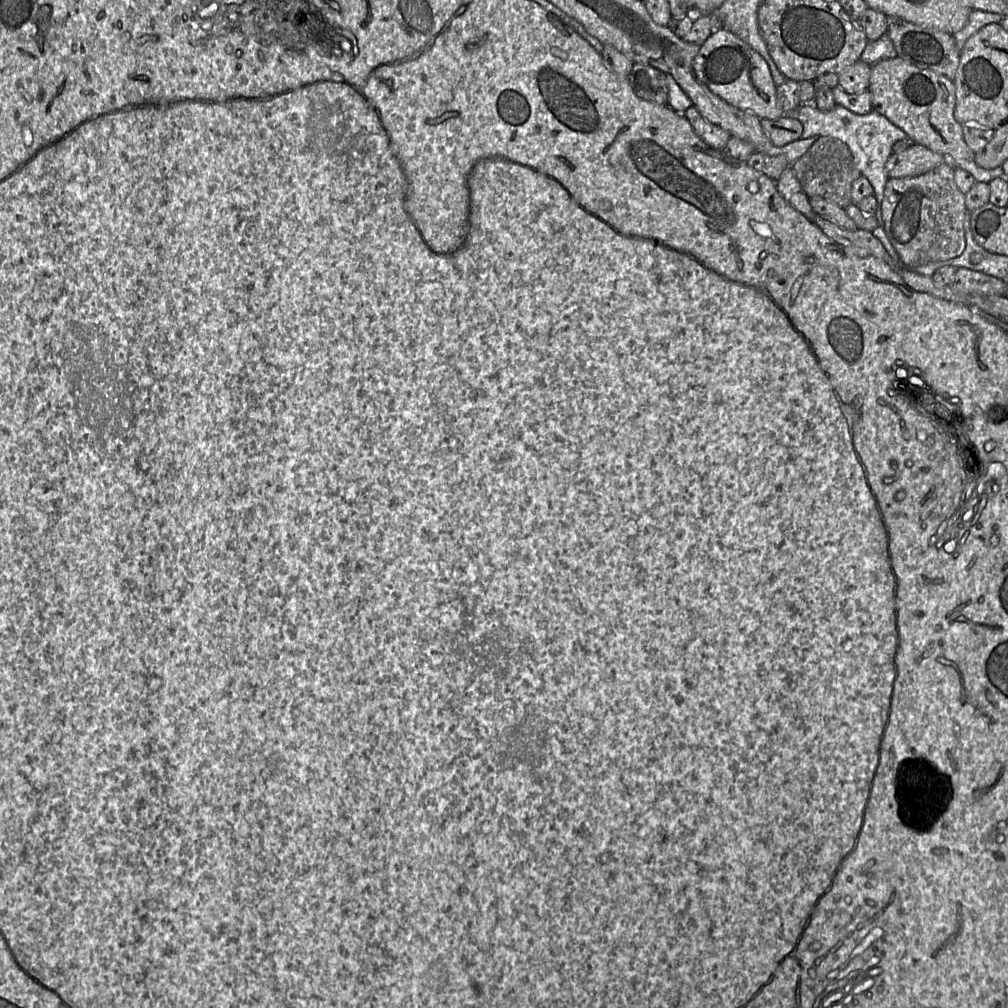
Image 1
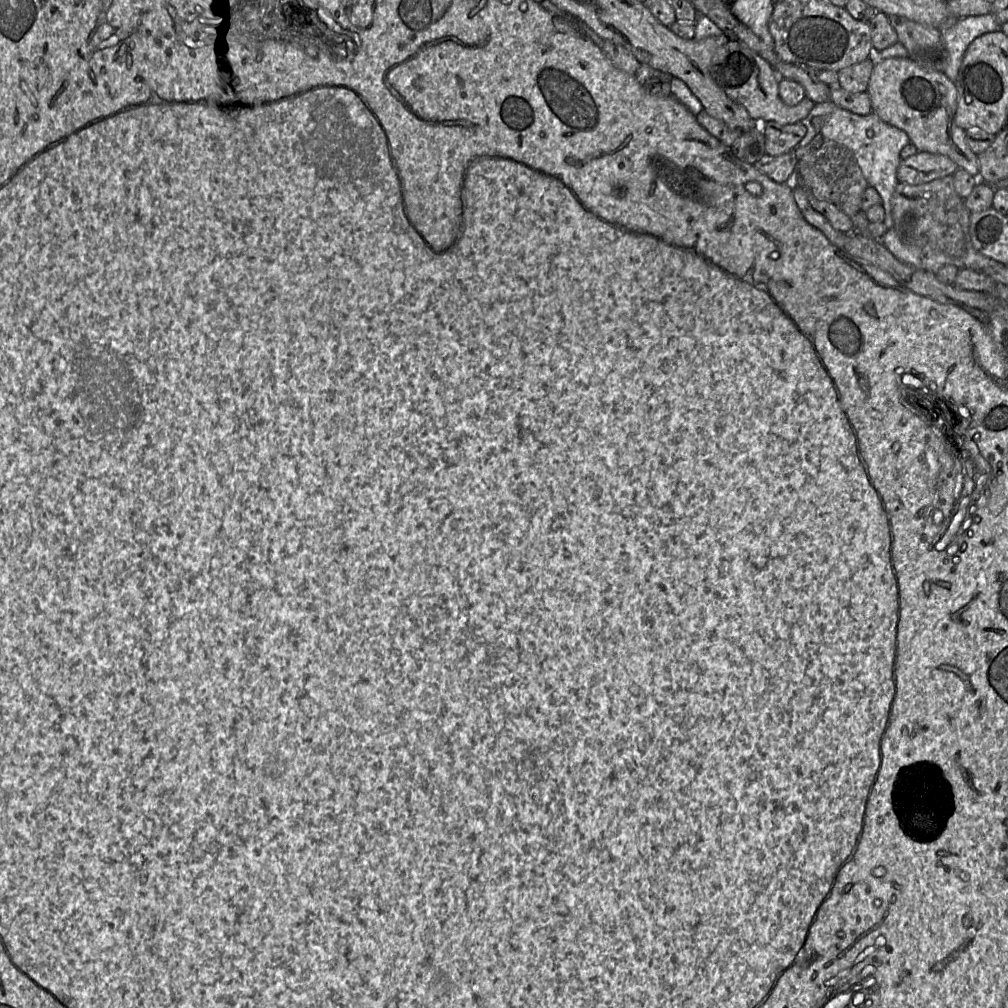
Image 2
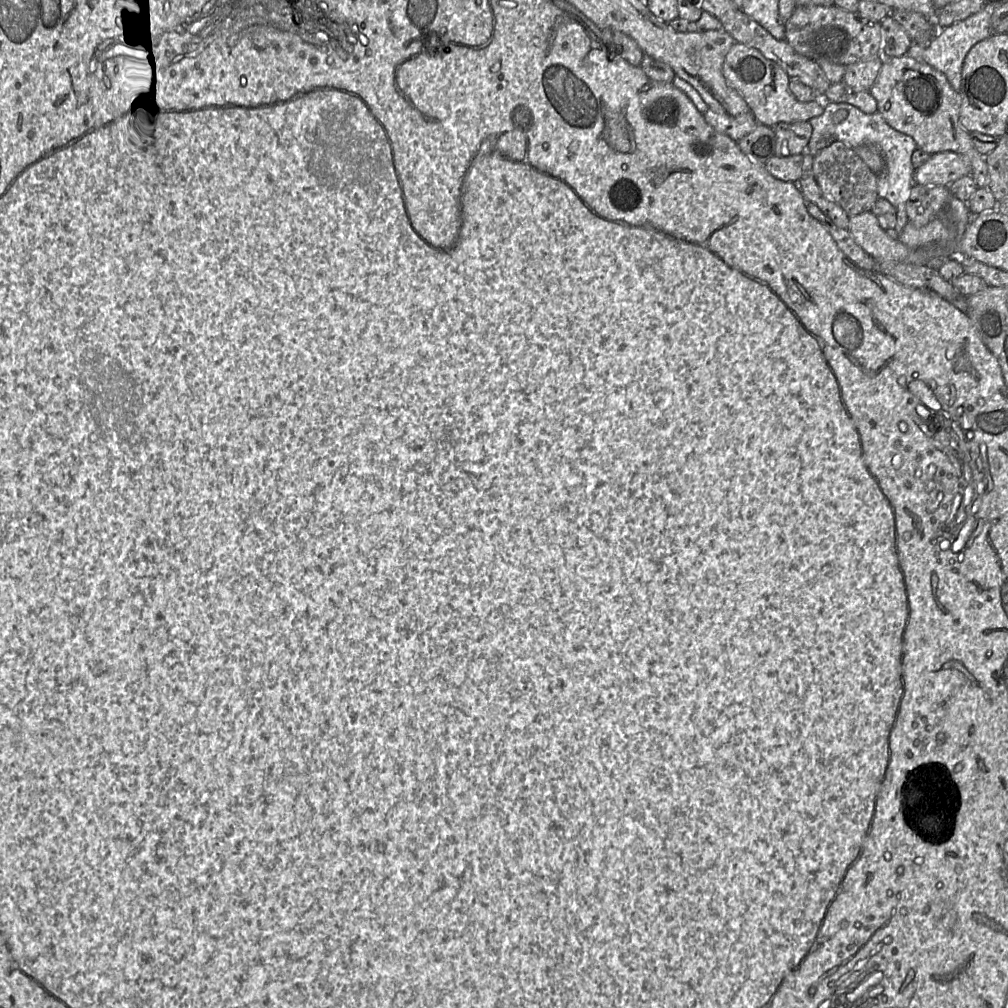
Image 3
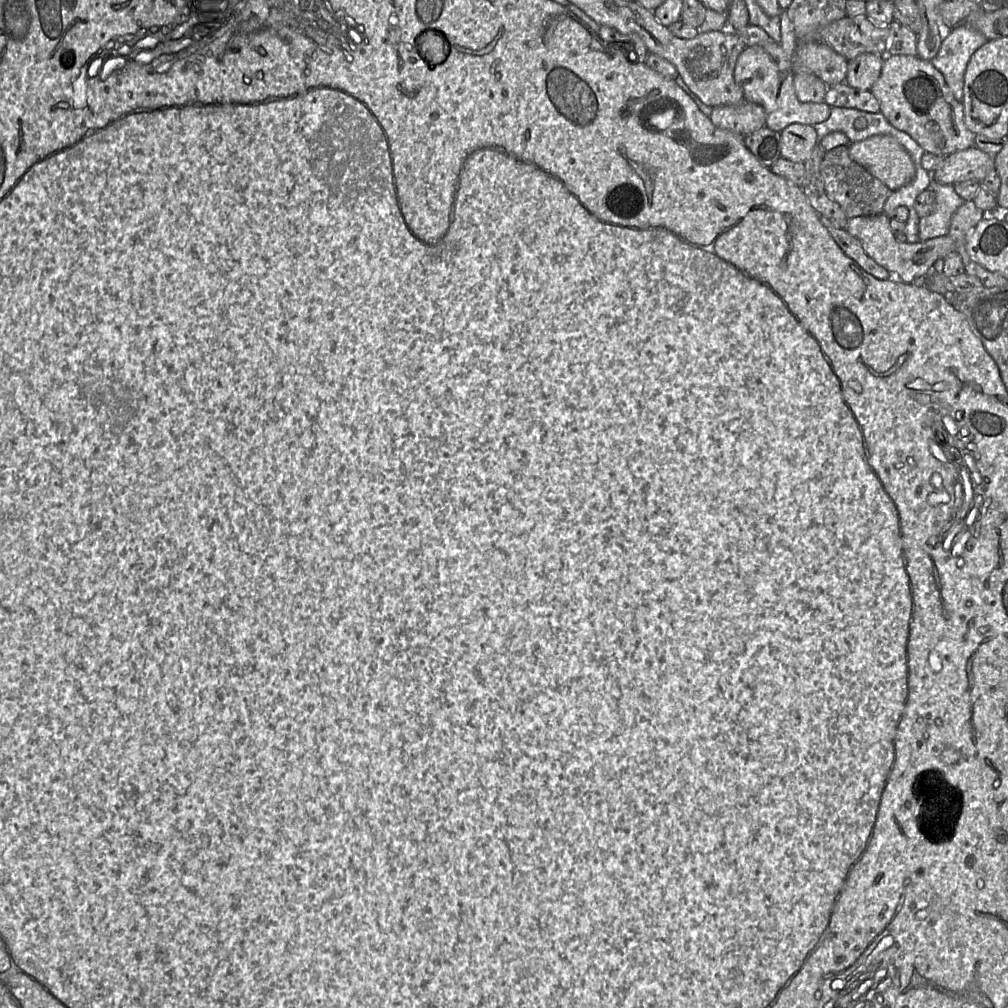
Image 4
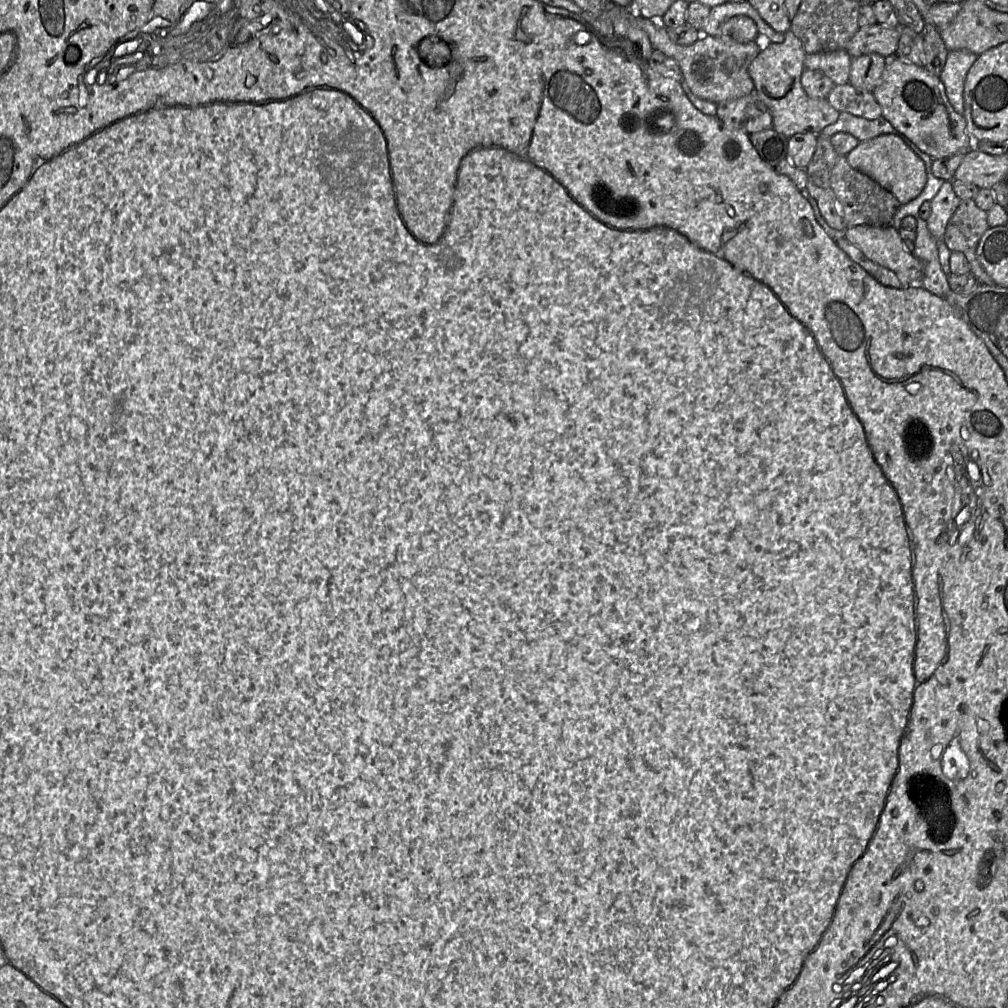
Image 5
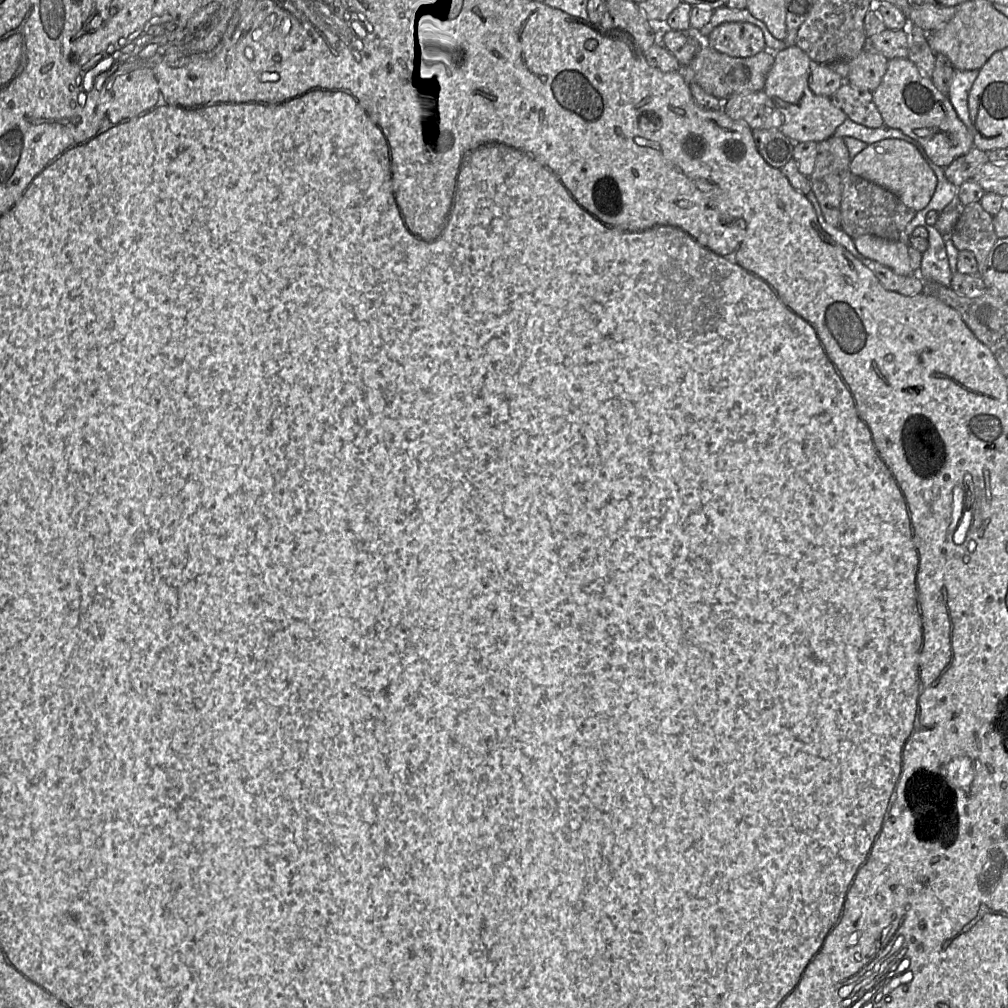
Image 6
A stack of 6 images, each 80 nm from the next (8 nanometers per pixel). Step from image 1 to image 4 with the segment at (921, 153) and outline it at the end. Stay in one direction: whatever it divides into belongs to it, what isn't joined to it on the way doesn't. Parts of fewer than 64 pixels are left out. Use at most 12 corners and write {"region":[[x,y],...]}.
{"region":[[972,146],[946,156],[932,179],[981,183],[994,156]]}

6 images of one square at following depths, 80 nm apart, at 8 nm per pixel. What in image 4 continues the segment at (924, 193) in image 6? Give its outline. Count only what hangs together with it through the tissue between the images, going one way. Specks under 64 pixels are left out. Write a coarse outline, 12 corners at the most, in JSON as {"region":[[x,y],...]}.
{"region":[[889,135],[851,143],[849,155],[891,191],[916,174]]}

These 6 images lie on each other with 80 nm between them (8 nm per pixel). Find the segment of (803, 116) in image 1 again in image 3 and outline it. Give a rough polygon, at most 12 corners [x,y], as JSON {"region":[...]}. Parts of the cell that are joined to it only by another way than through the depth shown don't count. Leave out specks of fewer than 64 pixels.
{"region":[[826,101],[804,153],[826,138],[876,147],[885,161],[879,197],[896,209],[897,233],[909,222],[915,140],[880,114]]}

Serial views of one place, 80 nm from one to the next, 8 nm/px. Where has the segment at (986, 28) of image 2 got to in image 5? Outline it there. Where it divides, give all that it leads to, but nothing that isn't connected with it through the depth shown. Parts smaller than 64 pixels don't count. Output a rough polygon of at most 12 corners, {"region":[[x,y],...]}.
{"region":[[947,54],[940,78],[954,110],[964,115],[964,85],[977,55]]}

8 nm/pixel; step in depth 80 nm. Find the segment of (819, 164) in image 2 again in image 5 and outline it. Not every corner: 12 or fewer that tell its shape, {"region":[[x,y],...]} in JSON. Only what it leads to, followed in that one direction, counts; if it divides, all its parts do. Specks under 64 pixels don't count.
{"region":[[838,155],[830,186],[846,228],[892,226],[901,203]]}

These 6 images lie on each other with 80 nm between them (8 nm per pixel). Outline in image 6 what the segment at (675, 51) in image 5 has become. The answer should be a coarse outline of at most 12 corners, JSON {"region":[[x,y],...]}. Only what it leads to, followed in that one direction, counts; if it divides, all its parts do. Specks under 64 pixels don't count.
{"region":[[706,40],[689,64],[692,79],[726,100],[763,90],[775,53],[732,57]]}

